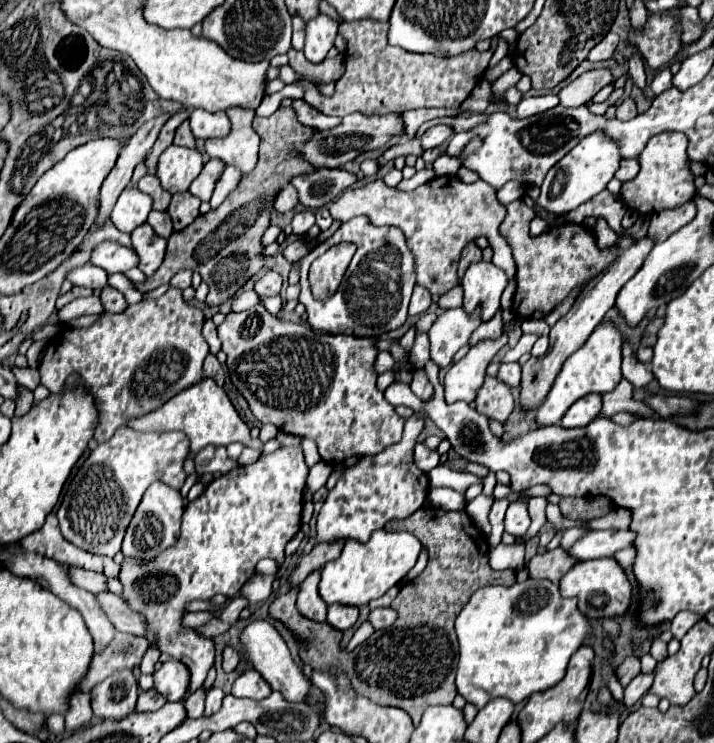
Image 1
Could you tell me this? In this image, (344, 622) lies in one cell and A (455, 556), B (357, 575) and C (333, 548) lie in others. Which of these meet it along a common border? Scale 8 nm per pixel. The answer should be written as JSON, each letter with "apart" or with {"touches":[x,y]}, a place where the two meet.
{"A":{"touches":[333,626]},"B":{"touches":[344,604]},"C":"apart"}

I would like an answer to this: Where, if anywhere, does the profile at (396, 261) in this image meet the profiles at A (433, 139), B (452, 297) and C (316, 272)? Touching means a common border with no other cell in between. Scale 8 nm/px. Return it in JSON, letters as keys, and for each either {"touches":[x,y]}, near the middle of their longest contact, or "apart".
{"A":"apart","B":"apart","C":{"touches":[343,275]}}

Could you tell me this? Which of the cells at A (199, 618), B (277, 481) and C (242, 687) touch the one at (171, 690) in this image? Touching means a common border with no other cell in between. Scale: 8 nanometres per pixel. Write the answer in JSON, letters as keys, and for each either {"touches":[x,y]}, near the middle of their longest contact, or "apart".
{"A":"apart","B":{"touches":[188,669]},"C":"apart"}

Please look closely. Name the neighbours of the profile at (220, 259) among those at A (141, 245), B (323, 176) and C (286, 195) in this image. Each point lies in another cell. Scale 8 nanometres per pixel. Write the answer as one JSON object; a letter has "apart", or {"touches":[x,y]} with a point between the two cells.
{"A":{"touches":[162,260]},"B":{"touches":[302,174]},"C":{"touches":[278,193]}}

